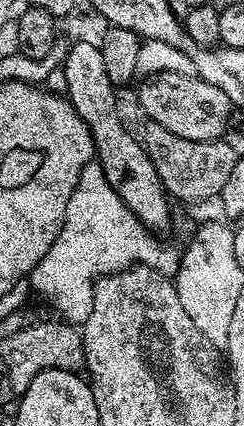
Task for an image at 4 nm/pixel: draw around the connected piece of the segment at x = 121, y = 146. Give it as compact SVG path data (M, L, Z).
M78 40L70 43L69 53L65 56L63 67L67 88L64 95L74 110L89 127L93 139L96 163L101 165L107 182L119 194L119 198L139 218L139 222L150 230L158 230L169 220L170 197L161 185L159 174L147 154L144 144L136 135L129 136L127 129L117 117L118 89L107 78L107 65L97 44Z

